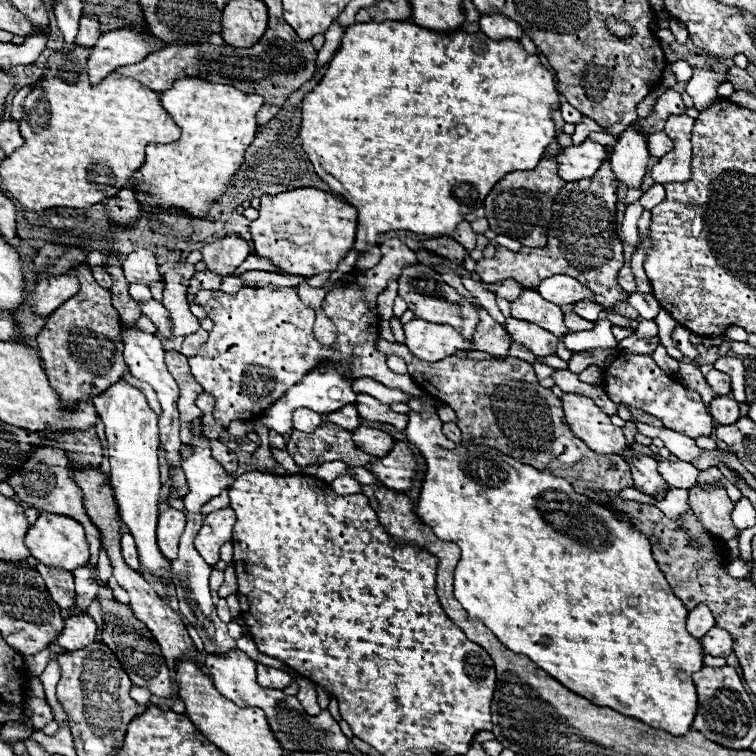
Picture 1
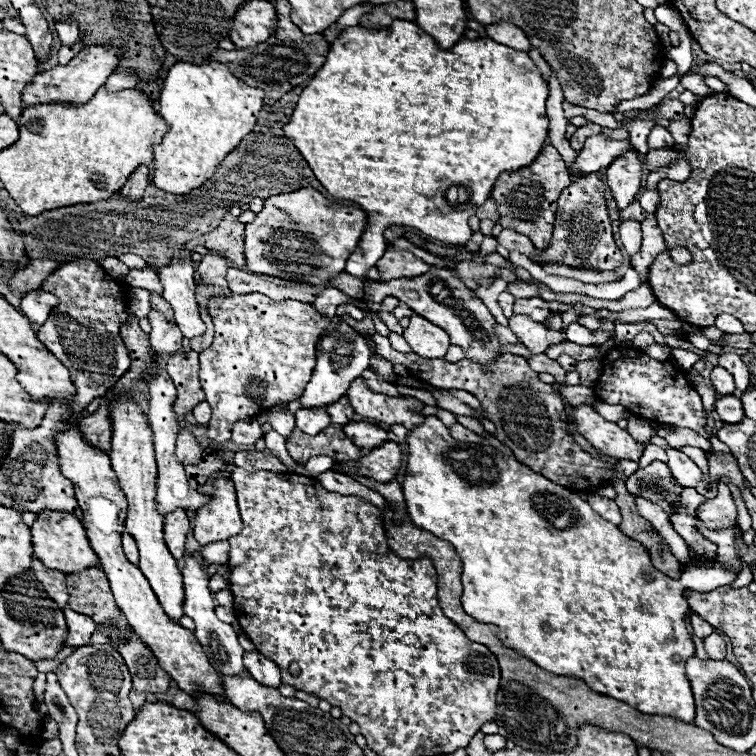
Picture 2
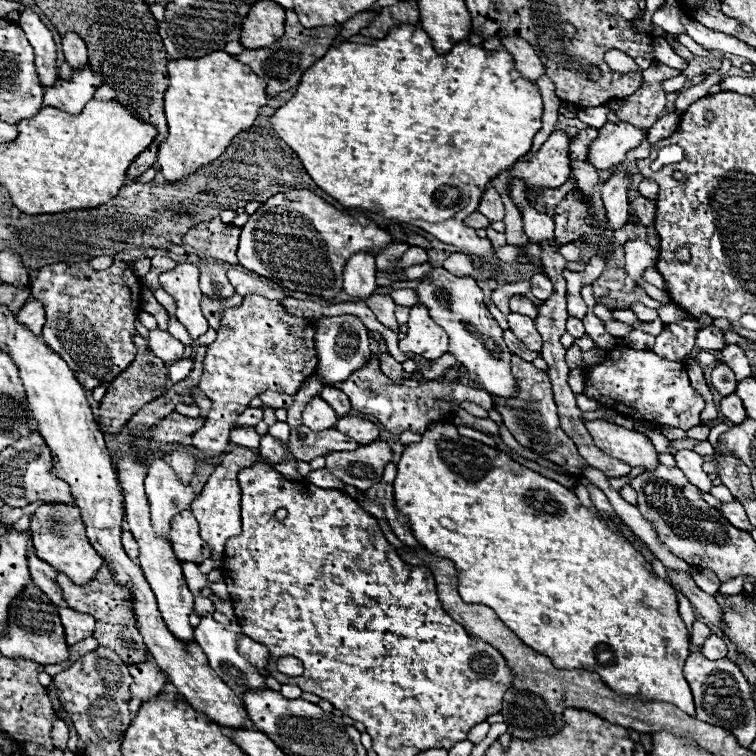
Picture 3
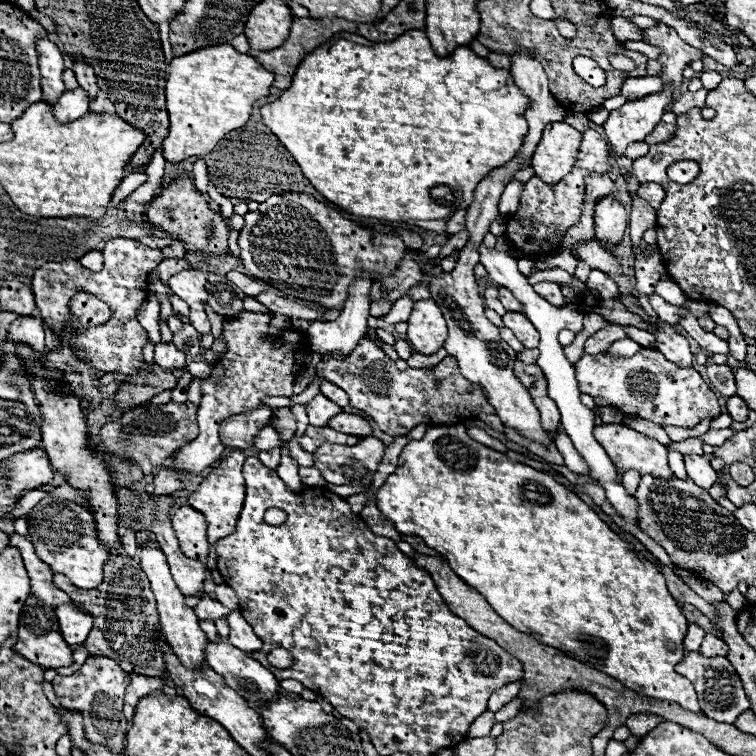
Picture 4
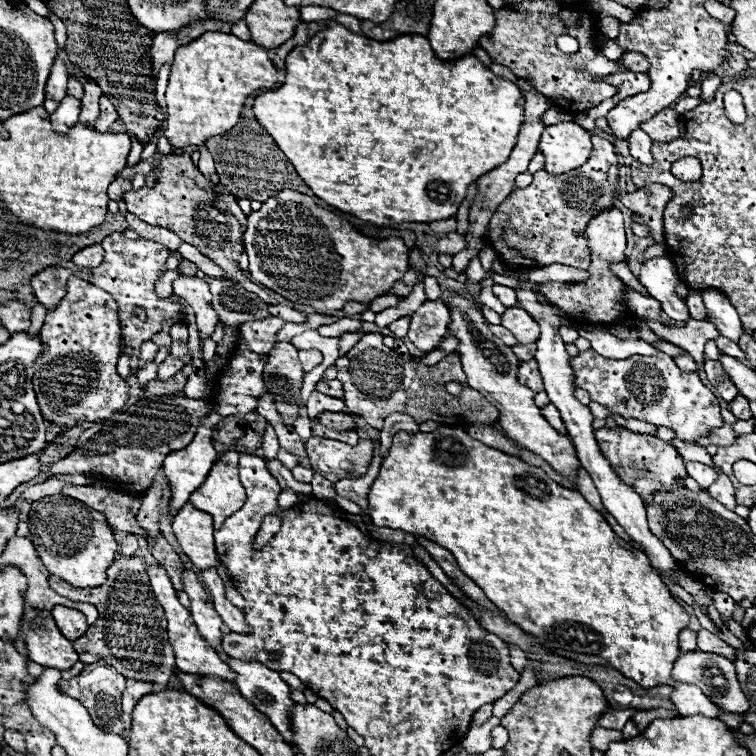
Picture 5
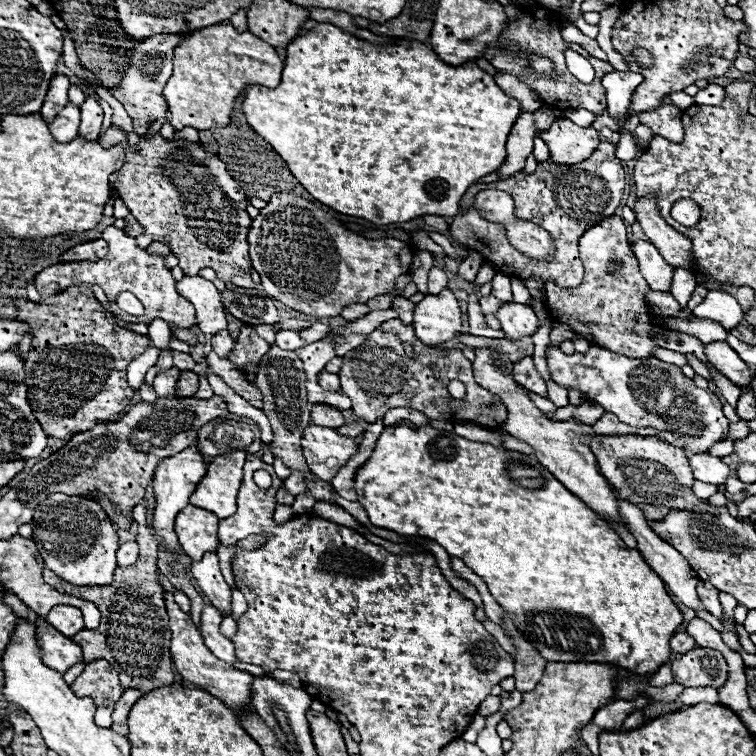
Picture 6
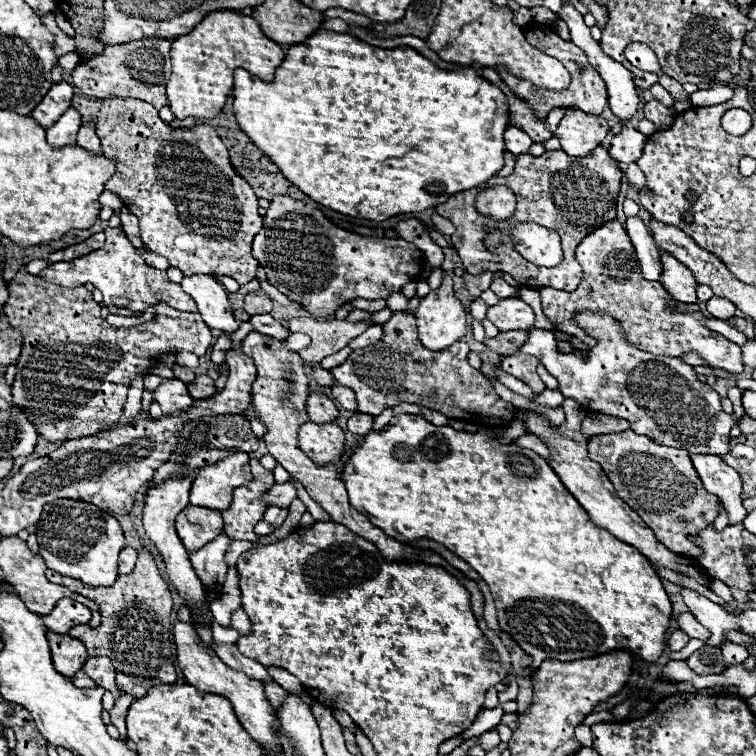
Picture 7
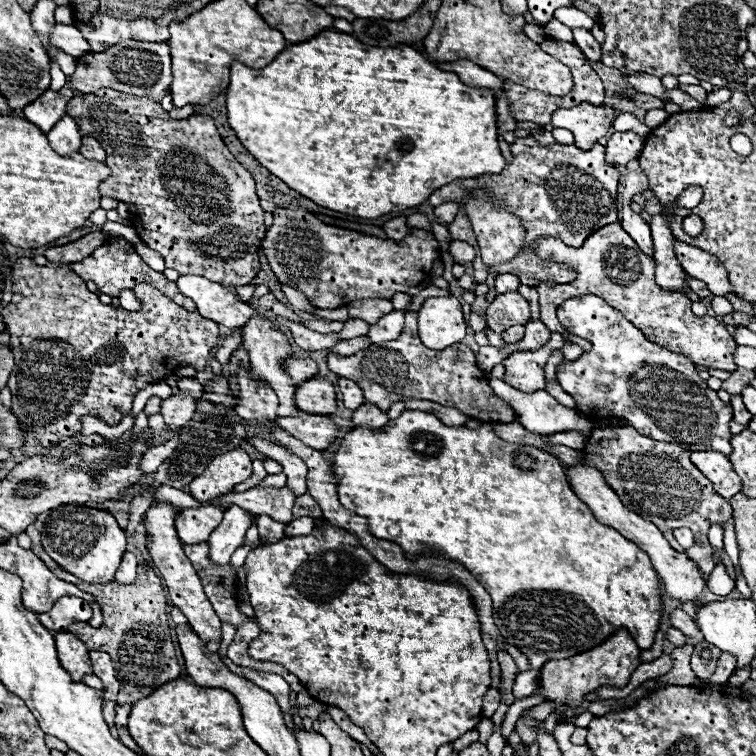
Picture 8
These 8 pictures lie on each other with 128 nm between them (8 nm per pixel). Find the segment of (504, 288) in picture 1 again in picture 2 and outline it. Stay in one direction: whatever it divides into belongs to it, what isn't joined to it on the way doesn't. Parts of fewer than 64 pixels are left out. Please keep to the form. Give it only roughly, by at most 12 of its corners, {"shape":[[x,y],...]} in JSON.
{"shape":[[510,282],[508,292],[514,298],[538,296],[536,284]]}

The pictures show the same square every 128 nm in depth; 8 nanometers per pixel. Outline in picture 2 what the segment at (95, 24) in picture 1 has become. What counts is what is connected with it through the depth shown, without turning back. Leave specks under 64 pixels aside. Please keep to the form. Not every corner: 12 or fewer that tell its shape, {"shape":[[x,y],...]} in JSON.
{"shape":[[84,34],[74,46],[62,46],[58,52],[60,64],[68,64],[82,48]]}

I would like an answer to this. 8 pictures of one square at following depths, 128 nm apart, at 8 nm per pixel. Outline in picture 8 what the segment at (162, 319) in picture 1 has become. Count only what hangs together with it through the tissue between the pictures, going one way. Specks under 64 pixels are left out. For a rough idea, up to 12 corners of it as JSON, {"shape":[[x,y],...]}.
{"shape":[[174,392],[160,412],[170,430],[192,420],[198,398]]}

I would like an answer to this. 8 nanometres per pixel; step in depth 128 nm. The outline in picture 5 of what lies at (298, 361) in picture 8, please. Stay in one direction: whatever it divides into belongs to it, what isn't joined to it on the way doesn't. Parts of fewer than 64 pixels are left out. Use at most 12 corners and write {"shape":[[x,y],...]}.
{"shape":[[322,380],[316,390],[332,398],[342,398],[338,380]]}

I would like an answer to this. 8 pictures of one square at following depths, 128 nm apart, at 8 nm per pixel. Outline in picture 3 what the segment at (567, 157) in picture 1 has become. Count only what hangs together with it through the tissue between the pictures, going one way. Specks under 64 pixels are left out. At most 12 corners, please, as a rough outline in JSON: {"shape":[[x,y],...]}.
{"shape":[[630,124],[600,128],[588,164],[608,170],[646,138]]}

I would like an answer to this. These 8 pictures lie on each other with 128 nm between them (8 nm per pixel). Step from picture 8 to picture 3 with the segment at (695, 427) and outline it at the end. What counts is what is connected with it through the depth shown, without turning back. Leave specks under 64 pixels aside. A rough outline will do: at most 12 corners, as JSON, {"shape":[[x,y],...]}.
{"shape":[[615,348],[584,394],[618,414],[688,430],[702,396],[686,366]]}

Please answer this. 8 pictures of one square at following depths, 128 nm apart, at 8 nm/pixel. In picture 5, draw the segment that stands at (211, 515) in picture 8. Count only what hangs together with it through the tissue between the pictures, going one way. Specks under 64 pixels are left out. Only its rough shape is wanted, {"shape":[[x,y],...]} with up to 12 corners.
{"shape":[[186,504],[172,528],[198,570],[220,564],[210,514]]}

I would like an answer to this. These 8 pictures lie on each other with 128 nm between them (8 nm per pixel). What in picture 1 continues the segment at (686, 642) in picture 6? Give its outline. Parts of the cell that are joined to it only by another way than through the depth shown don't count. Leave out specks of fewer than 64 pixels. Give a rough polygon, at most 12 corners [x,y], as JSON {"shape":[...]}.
{"shape":[[706,604],[690,610],[686,624],[694,638],[702,638],[714,626]]}

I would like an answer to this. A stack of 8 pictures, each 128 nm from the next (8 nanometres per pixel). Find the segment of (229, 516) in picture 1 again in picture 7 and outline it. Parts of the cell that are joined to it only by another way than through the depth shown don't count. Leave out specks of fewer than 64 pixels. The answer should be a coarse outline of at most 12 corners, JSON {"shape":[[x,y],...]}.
{"shape":[[236,452],[198,472],[190,504],[228,510],[252,480],[250,456]]}

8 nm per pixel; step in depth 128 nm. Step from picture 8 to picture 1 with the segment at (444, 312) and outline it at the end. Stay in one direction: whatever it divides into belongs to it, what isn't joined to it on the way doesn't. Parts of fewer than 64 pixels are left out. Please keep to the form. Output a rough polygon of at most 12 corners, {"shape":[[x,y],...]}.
{"shape":[[422,318],[404,324],[406,346],[426,362],[470,350],[448,324]]}

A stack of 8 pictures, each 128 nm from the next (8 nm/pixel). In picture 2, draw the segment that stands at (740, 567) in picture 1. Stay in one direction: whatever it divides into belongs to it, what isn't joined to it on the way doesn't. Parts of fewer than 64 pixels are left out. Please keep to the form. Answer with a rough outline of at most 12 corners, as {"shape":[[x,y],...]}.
{"shape":[[436,416],[416,526],[504,646],[694,720],[684,588],[576,492]]}

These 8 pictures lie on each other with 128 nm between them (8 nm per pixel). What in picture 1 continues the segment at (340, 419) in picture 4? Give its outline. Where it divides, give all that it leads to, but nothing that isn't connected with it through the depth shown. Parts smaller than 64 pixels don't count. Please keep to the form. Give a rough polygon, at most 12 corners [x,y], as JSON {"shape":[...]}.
{"shape":[[376,428],[354,430],[358,448],[378,458],[394,448],[394,438]]}

